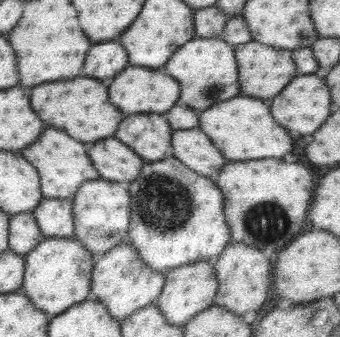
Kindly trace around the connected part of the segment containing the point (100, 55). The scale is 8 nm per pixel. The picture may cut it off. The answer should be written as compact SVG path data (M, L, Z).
M104 42L90 48L80 76L94 74L96 80L110 80L129 65L129 58L122 43Z

